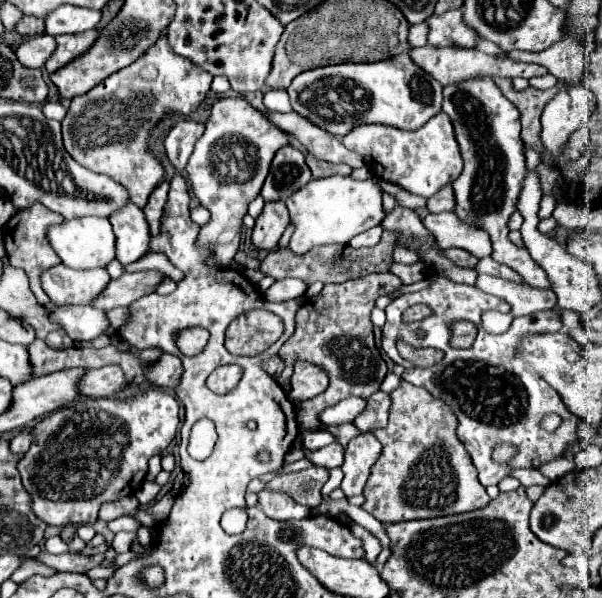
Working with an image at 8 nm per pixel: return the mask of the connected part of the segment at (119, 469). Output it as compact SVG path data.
M160 388L126 400L84 398L46 416L34 426L34 442L18 464L36 516L56 528L94 524L104 502L138 492L150 456L168 448L178 424L180 404Z

